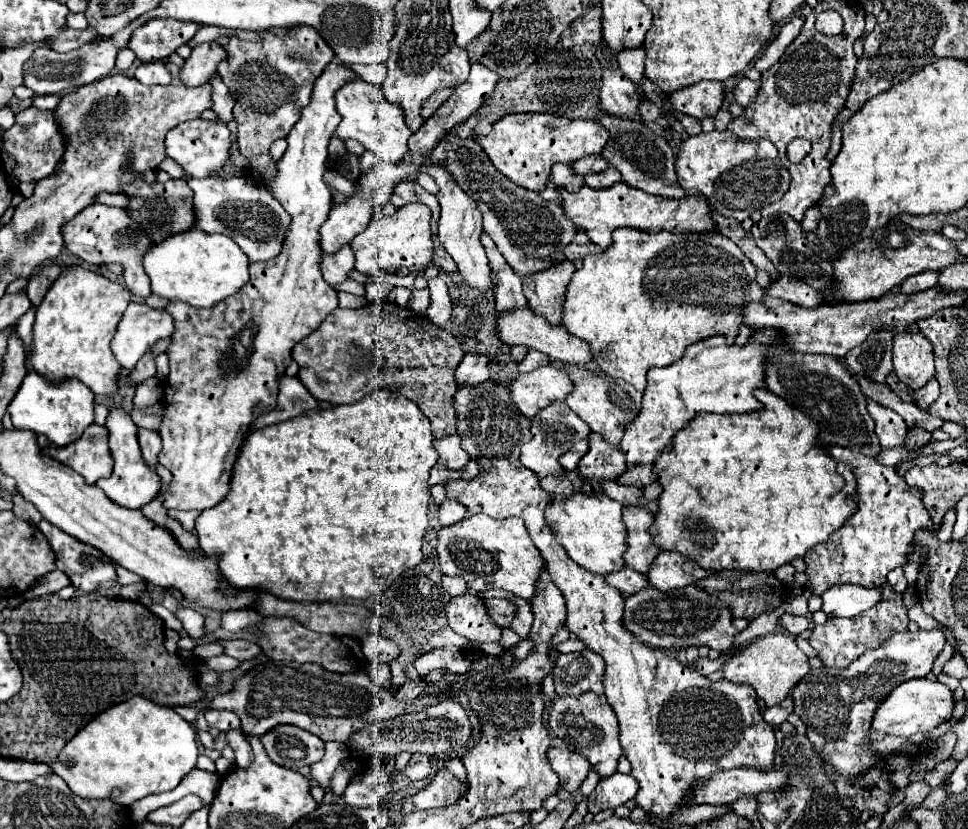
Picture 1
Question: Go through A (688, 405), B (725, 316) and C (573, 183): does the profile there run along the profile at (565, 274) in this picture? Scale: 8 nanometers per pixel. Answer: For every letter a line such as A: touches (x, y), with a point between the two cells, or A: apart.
A: apart
B: touches (565, 294)
C: apart

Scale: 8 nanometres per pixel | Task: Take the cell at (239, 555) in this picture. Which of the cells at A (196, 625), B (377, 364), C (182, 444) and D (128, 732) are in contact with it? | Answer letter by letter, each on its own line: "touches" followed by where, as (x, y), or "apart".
A: apart
B: touches (398, 394)
C: touches (230, 477)
D: apart

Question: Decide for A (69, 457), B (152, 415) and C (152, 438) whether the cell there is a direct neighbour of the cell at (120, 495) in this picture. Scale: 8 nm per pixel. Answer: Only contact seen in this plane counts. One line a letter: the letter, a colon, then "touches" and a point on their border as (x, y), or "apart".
A: touches (110, 454)
B: touches (134, 420)
C: touches (142, 453)

